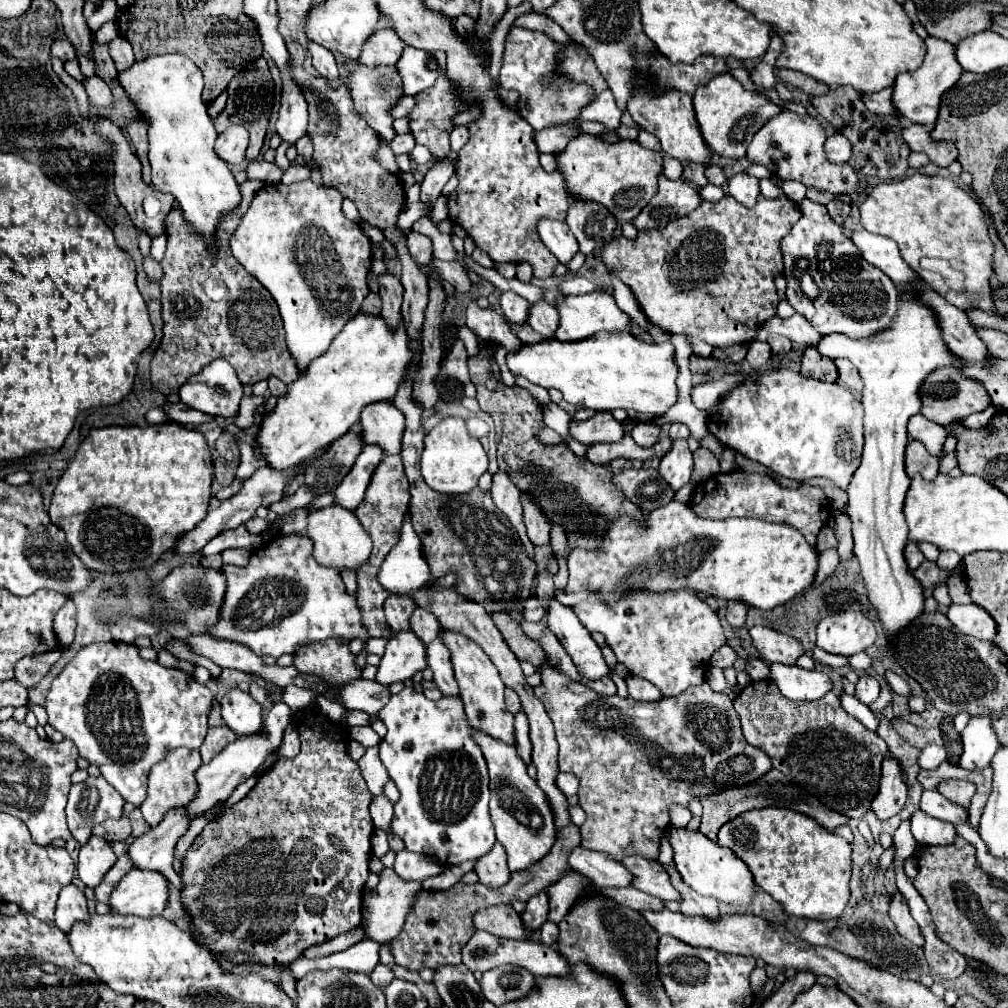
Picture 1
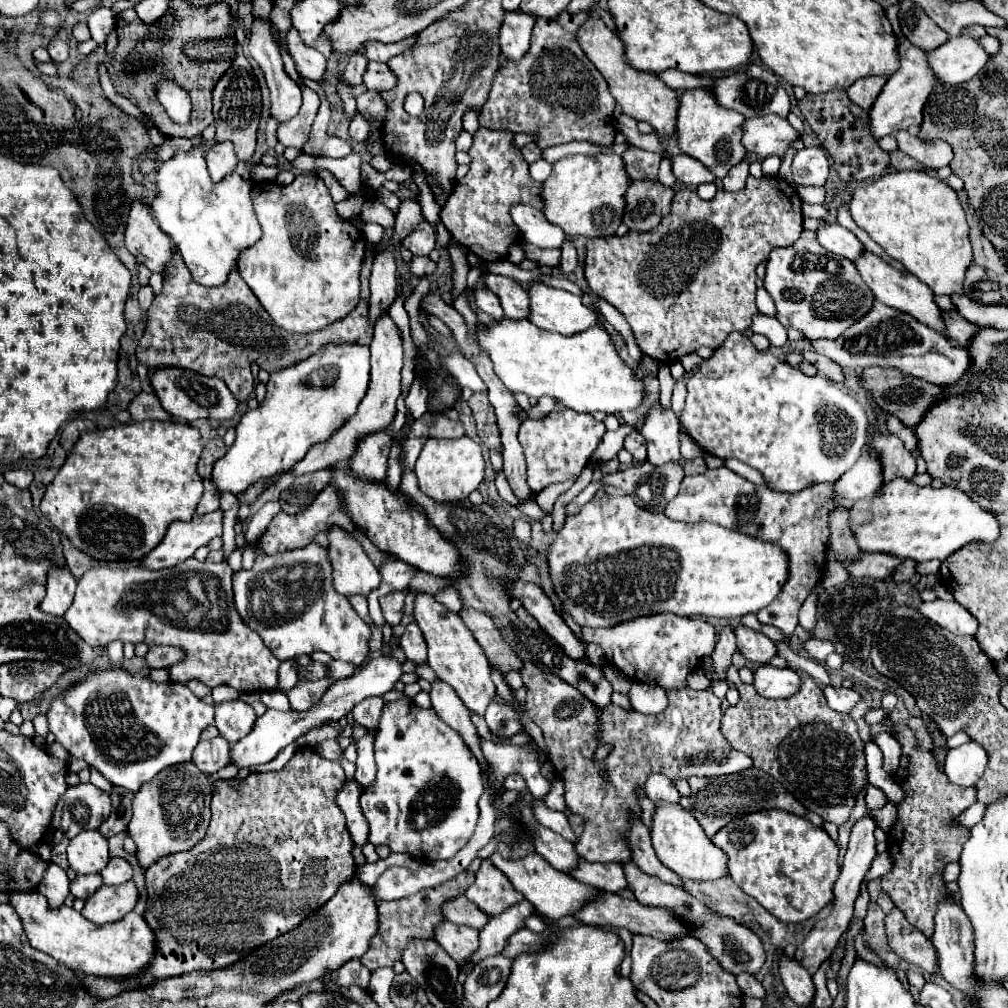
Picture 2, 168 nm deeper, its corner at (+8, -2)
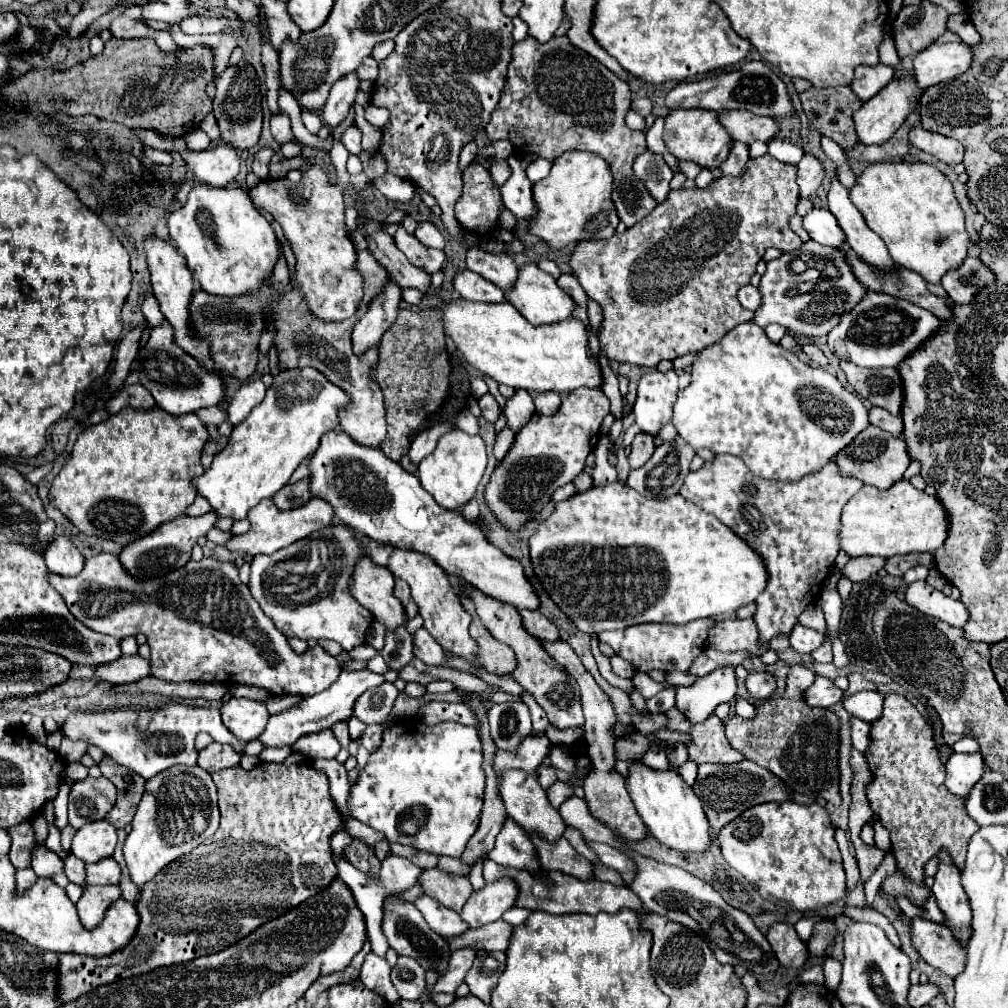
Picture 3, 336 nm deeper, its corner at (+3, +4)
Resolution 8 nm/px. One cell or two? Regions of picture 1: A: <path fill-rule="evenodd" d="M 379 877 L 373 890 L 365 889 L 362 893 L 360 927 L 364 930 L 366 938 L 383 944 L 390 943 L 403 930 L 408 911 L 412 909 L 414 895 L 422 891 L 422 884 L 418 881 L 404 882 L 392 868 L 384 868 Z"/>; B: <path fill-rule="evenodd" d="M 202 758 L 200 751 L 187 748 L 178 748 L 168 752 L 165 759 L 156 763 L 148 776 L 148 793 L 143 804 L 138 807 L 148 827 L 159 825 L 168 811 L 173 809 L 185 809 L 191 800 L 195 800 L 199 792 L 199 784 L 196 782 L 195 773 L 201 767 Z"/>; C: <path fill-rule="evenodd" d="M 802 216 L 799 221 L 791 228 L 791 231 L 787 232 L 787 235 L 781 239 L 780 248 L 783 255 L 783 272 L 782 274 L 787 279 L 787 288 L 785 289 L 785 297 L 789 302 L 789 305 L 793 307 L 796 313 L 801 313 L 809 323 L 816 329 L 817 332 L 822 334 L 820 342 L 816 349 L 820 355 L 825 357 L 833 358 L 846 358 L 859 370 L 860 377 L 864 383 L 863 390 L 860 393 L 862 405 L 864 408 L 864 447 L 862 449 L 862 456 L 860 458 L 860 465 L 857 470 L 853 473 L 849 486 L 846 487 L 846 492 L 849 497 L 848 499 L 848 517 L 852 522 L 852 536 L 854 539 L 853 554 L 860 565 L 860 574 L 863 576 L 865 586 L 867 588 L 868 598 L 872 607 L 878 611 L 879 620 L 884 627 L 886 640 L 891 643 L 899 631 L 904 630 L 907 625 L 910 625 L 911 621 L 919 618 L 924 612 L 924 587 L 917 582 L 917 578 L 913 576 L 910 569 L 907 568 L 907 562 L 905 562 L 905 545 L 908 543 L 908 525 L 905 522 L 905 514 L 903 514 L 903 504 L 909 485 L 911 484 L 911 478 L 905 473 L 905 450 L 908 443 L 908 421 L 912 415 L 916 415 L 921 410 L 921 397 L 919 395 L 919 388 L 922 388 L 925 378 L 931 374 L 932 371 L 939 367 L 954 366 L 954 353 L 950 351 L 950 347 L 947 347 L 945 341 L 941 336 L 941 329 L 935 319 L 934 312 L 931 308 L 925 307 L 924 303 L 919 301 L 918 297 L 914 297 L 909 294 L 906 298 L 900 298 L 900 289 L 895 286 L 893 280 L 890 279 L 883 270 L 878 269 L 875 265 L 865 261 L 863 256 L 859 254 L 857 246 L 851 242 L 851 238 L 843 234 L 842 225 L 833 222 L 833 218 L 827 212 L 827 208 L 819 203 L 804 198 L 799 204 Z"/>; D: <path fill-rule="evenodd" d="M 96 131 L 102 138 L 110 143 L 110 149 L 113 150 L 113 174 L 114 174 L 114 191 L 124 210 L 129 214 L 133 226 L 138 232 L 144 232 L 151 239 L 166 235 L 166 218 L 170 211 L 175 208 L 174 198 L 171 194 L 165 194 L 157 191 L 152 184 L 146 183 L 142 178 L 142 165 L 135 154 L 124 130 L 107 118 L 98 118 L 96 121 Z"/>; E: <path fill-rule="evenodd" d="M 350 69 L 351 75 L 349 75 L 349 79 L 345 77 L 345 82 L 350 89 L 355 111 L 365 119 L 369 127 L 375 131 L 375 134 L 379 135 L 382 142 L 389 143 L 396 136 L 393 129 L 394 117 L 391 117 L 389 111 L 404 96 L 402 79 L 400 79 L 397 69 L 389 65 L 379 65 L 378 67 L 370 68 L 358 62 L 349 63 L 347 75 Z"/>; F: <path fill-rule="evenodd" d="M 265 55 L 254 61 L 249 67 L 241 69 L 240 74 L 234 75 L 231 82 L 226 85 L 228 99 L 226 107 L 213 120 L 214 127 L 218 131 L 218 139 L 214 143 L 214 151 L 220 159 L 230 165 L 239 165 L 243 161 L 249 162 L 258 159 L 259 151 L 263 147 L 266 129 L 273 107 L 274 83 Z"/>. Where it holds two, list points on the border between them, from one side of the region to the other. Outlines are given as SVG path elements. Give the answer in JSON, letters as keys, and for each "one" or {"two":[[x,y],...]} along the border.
{"A":"one","B":"one","C":{"two":[[900,298],[888,327],[870,337],[852,338],[842,333],[822,336]]},"D":"one","E":"one","F":{"two":[[218,134],[231,124],[242,124],[249,136],[245,149],[246,159]]}}

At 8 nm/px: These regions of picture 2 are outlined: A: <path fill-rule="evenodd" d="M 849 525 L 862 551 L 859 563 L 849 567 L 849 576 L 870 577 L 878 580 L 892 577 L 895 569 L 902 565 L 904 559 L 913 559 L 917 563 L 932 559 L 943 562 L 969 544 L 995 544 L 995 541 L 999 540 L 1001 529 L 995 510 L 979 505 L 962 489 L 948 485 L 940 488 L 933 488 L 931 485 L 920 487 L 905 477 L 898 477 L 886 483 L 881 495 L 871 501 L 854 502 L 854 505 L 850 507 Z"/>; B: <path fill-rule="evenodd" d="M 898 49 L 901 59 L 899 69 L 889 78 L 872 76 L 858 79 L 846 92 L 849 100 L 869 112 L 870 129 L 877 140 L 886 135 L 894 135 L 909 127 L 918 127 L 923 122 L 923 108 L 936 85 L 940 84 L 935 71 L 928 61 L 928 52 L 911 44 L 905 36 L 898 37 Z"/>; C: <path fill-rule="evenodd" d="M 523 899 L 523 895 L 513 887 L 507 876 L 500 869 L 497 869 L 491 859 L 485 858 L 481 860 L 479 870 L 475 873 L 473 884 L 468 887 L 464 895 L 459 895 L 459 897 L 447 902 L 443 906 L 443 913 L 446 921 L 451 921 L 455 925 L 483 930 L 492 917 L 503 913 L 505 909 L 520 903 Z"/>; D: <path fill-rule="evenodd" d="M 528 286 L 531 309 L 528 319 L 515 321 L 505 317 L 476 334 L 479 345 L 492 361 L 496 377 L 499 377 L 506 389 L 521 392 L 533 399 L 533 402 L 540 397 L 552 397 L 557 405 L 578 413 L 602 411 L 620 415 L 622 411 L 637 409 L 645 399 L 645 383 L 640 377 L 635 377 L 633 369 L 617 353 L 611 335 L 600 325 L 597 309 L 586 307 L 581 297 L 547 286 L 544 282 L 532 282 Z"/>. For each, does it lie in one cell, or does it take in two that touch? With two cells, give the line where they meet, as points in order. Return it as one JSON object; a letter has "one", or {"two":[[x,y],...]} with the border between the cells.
{"A":{"two":[[862,552],[888,552],[903,559]]},"B":{"two":[[888,78],[878,95],[869,111]]},"C":{"two":[[464,893],[482,910],[492,916]]},"D":{"two":[[527,320],[530,320],[544,330],[564,335],[574,335],[590,326],[599,325]]}}

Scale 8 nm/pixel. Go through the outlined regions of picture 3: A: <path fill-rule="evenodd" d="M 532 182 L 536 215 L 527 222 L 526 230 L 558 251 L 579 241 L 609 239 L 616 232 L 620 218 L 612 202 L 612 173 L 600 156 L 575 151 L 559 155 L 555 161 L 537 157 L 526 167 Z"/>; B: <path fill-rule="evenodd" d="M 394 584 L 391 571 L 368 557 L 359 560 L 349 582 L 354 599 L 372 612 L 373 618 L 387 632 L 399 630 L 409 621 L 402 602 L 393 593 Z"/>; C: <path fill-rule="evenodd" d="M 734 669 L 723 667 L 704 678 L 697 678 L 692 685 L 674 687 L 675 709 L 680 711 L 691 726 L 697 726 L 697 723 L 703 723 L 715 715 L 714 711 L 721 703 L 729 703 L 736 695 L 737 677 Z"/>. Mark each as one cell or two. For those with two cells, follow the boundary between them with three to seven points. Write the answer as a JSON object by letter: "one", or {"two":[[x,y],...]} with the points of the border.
{"A":{"two":[[552,162],[550,170],[545,177],[532,183]]},"B":"one","C":"one"}

